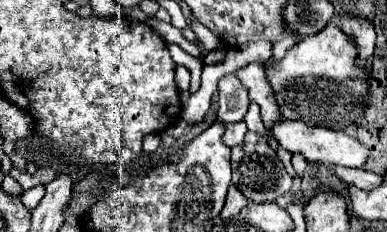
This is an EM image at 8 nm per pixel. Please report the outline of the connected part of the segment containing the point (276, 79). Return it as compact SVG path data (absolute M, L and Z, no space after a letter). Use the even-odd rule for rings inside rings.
M328 23L324 31L308 35L286 51L282 59L260 61L268 83L272 85L282 117L288 121L304 121L316 127L344 129L364 115L366 105L366 73L354 65L356 47L340 31L338 25ZM358 79L358 83L354 83Z

